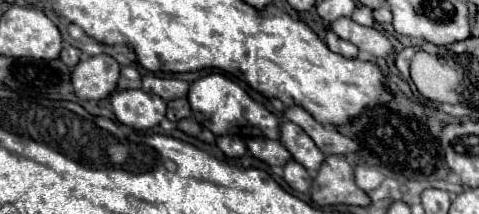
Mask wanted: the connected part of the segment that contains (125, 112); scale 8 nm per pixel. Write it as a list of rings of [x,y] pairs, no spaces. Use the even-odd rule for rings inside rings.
[[[119,90],[111,94],[111,108],[115,108],[115,118],[131,128],[147,130],[157,126],[165,118],[167,104],[143,90]]]

